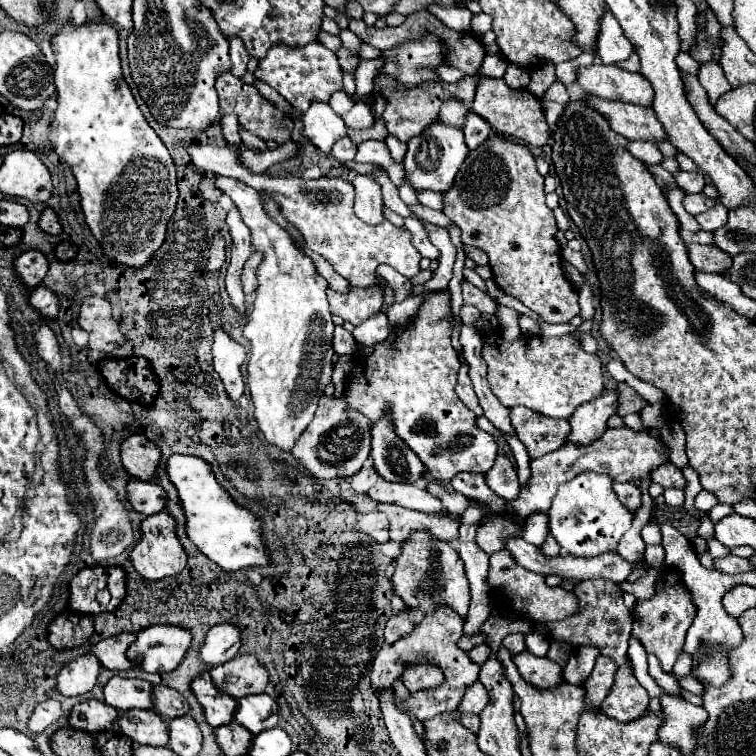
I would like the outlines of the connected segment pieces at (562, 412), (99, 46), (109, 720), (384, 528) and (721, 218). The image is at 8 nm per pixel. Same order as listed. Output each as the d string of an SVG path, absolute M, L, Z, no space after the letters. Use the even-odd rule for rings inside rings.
M491 330L481 334L481 340L491 392L505 408L527 406L539 414L569 420L579 404L593 400L603 388L601 358L585 352L583 344L571 334L553 338L521 336L509 342L499 330Z
M65 20L51 38L51 48L57 58L55 86L59 106L49 126L49 140L55 152L73 168L85 220L93 236L105 246L105 256L125 266L143 266L163 244L167 222L175 212L179 194L173 158L157 132L149 126L129 84L123 80L119 32L111 22L83 22L77 26L71 20Z
M87 700L77 706L73 706L69 722L77 730L85 732L101 732L113 726L113 722L119 718L119 710L105 704L103 700Z
M375 510L371 514L361 516L359 522L357 522L357 526L359 526L359 530L367 532L373 540L377 540L377 542L389 542L389 520L385 518L383 512Z
M717 204L715 208L711 208L711 210L707 210L707 212L697 214L697 216L695 216L695 220L699 222L701 230L715 232L717 228L725 226L725 222L727 222L727 214L729 214L729 210L725 210L725 206L721 206L721 204Z

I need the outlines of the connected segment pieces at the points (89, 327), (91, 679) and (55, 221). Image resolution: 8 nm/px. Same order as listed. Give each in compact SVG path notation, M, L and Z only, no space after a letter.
M89 296L79 310L79 326L89 334L89 348L97 352L113 352L115 344L125 344L119 322L113 318L111 304L105 296Z
M93 654L79 656L77 660L69 662L57 676L59 692L63 696L81 696L95 688L101 674L101 662L93 658Z
M49 206L43 208L41 212L41 218L39 218L39 226L41 230L45 230L47 234L61 234L61 224L59 224L59 216L55 210L51 210Z

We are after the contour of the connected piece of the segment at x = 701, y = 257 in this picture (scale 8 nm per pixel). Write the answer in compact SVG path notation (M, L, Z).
M695 242L695 244L689 244L687 250L689 250L689 260L695 266L695 270L721 274L723 270L731 266L731 256L725 254L717 246L705 246L705 244Z

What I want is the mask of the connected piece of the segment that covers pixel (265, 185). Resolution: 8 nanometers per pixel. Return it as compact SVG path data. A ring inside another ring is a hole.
M229 144L219 152L191 152L191 160L197 168L241 180L251 188L255 188L259 194L271 196L277 202L281 214L287 218L287 222L293 224L303 234L307 248L321 254L335 268L335 272L341 274L353 288L377 286L379 290L383 290L385 284L379 284L379 278L375 274L379 264L389 264L407 278L413 278L421 270L419 268L421 254L411 244L411 232L407 228L397 228L391 222L381 222L375 226L361 222L353 212L355 188L349 180L341 176L303 180L297 176L287 178L287 176L251 174L251 170L245 170L245 166L239 166L237 148Z

